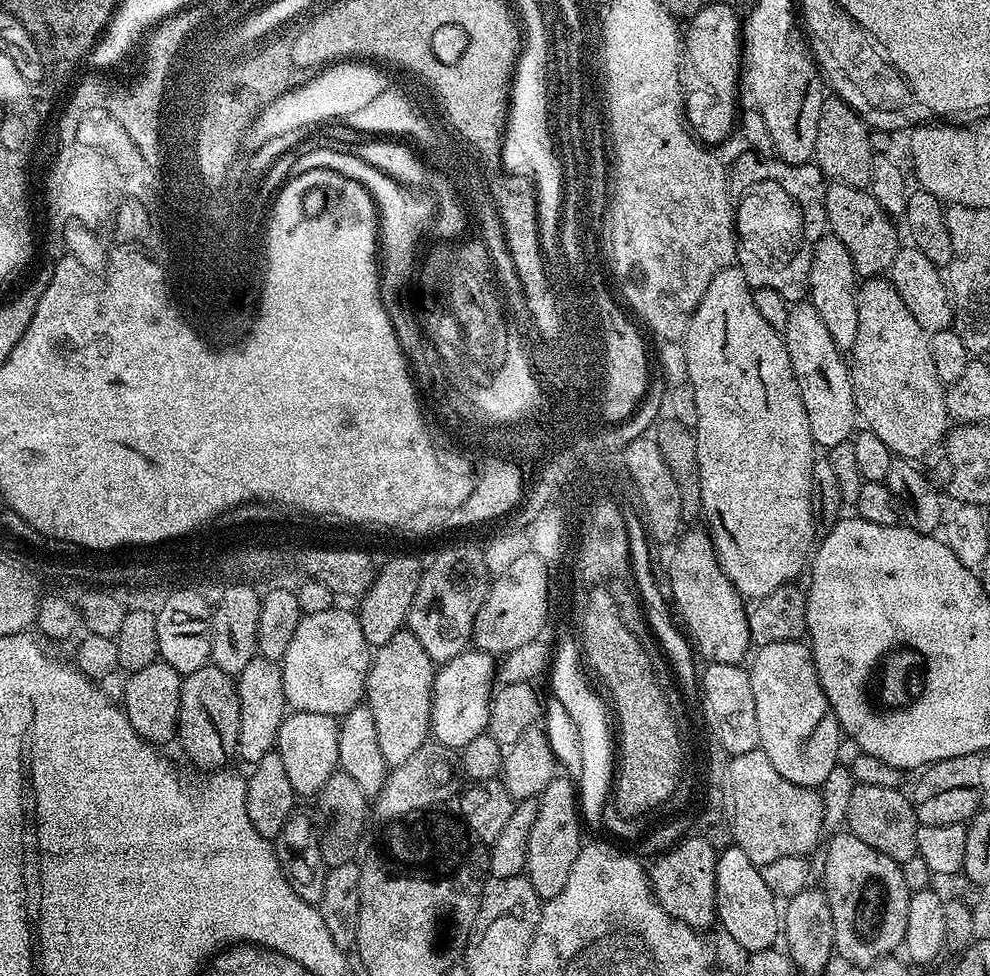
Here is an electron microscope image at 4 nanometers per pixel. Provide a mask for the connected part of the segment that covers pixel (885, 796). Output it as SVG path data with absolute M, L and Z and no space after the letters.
M856 784L850 797L850 806L846 821L847 831L862 838L866 846L874 846L886 858L902 865L906 858L914 858L916 854L916 815L912 809L912 801L907 795L903 796L900 788L886 786L866 786Z

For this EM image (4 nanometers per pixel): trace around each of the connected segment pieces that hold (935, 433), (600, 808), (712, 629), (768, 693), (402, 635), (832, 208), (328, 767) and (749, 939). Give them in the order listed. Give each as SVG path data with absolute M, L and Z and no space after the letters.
M876 278L876 286L870 286L868 292L860 292L864 298L864 308L862 308L862 324L858 324L858 338L854 338L854 346L850 350L850 375L852 377L852 393L856 399L856 411L859 419L866 423L867 431L878 434L878 438L882 438L882 442L886 442L886 446L892 451L893 457L919 461L919 456L924 456L927 452L935 453L939 449L943 439L950 431L950 417L946 410L946 402L944 401L945 385L940 383L938 378L938 370L934 370L934 358L930 354L929 333L925 332L922 326L918 326L918 322L914 322L914 314L910 314L910 310L906 310L906 302L902 302L902 298L898 294L898 290L894 290L891 279Z
M560 630L560 652L556 664L556 678L548 678L553 697L562 702L578 727L582 755L582 774L578 779L578 803L581 817L585 823L599 823L603 819L604 809L612 792L616 765L616 744L613 740L612 718L607 703L592 688L589 675L580 676L583 670L578 660L578 646Z
M707 531L688 532L681 538L680 545L672 556L670 600L673 605L676 603L675 611L680 611L680 616L684 619L683 627L695 651L699 655L701 652L708 664L745 663L752 644L748 629L749 609L730 578L726 578Z
M800 640L770 642L759 645L755 652L748 677L754 690L754 714L758 714L759 751L770 758L770 766L782 778L798 786L819 789L830 770L838 767L842 733L820 685L809 645Z
M401 630L390 642L379 645L368 671L366 703L374 714L378 729L378 744L389 769L402 766L410 754L429 743L432 731L432 687L436 681L437 665L422 650L422 642L413 632Z
M829 183L825 190L825 214L831 235L836 236L850 252L857 273L864 278L876 278L891 269L902 241L896 237L893 217L863 187Z
M289 711L278 730L275 751L280 753L286 765L286 775L297 797L315 797L326 786L328 779L338 771L338 734L340 720L330 714L310 714L309 712Z
M738 847L723 849L716 857L716 919L719 927L724 927L724 932L737 944L744 948L745 953L761 952L773 947L782 936L782 912L778 907L777 897L773 896L770 886L762 882L760 868Z

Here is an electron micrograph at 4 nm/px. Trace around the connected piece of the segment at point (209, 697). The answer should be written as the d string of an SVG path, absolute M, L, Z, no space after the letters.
M209 662L203 668L194 670L194 674L183 677L180 685L180 727L178 729L179 743L184 743L184 752L197 764L198 767L204 768L200 770L224 770L229 767L228 764L233 759L234 761L238 756L238 726L240 725L240 703L238 702L238 690L236 689L236 680L228 676L222 670L218 670L216 665Z

